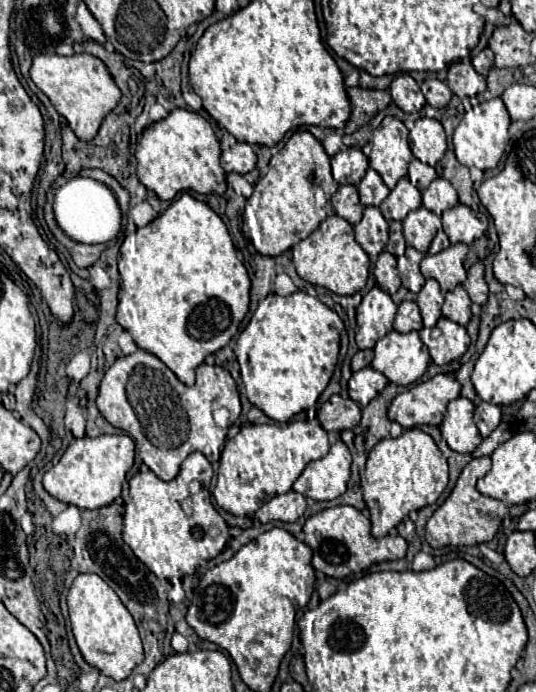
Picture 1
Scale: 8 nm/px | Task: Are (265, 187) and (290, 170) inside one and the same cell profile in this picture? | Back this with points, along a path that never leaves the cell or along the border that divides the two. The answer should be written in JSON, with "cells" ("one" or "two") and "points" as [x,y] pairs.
{"cells":"one","points":[[281,186]]}

